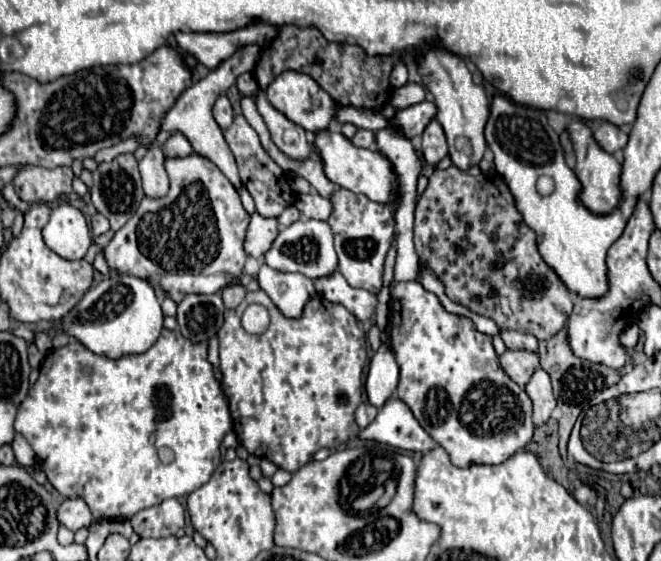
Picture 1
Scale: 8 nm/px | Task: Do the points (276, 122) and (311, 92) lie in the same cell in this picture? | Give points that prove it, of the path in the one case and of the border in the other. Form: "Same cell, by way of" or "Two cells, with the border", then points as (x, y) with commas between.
Two cells, with the border (266, 90), (269, 103), (277, 111), (283, 113), (289, 121), (293, 121), (295, 125), (299, 125), (306, 132)

